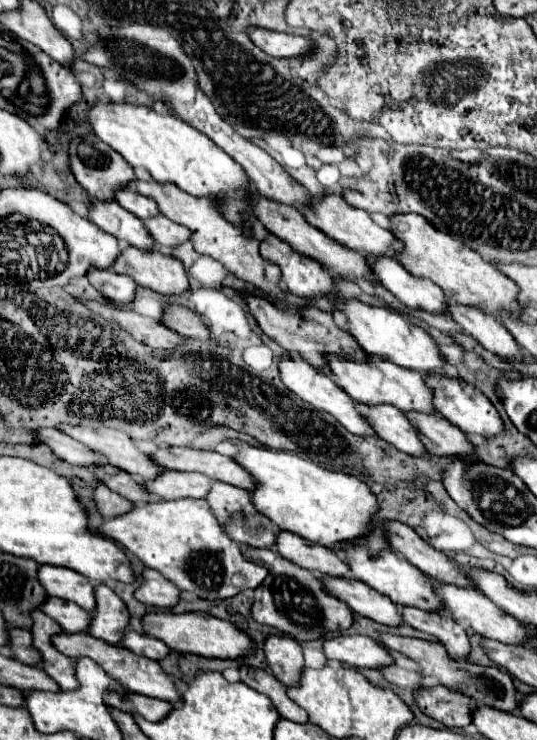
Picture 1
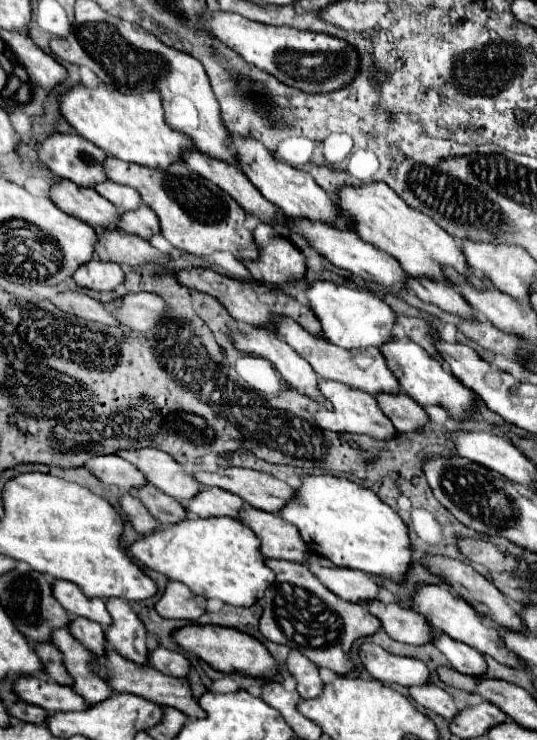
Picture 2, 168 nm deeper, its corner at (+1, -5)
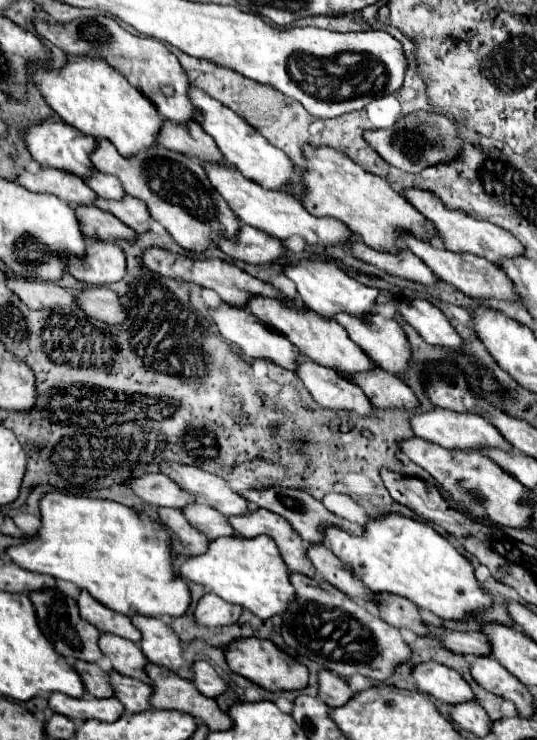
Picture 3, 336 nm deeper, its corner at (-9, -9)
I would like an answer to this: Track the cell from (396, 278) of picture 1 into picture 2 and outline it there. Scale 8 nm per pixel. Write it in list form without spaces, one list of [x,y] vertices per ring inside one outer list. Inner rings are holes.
[[[286,218],[284,226],[292,234],[302,236],[310,248],[314,248],[318,254],[322,254],[326,260],[330,260],[338,268],[350,270],[352,274],[358,274],[366,280],[380,282],[384,286],[394,286],[394,282],[404,282],[404,272],[400,264],[392,260],[392,256],[388,256],[386,252],[380,252],[376,246],[360,240],[356,232],[336,232],[336,228],[328,228],[326,224],[308,224],[306,220],[294,220],[294,218]]]

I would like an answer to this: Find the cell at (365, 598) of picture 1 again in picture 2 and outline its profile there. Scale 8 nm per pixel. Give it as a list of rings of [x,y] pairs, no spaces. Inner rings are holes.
[[[372,600],[368,610],[382,622],[382,628],[390,634],[390,638],[404,644],[428,644],[434,640],[436,630],[410,606],[400,606],[398,602],[384,604],[380,600]]]

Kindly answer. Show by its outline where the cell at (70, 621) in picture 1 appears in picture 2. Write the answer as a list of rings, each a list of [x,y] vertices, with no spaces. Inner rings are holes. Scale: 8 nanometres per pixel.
[[[76,618],[70,622],[70,634],[82,642],[86,648],[90,648],[96,656],[106,656],[106,636],[104,628],[88,618]]]

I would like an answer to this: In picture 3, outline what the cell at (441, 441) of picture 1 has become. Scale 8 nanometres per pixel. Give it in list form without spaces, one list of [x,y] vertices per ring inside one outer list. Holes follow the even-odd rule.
[[[378,366],[378,372],[366,372],[366,376],[354,376],[354,384],[360,384],[360,388],[370,396],[372,404],[376,408],[394,410],[418,410],[420,402],[410,390],[408,384],[404,384],[398,376],[390,376],[390,372],[382,370]]]

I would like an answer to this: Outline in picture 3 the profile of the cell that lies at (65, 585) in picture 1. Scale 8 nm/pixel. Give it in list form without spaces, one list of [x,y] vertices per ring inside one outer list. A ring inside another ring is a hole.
[[[80,590],[78,610],[80,610],[80,616],[86,622],[94,624],[100,632],[110,632],[110,634],[128,638],[132,642],[140,640],[140,632],[132,626],[128,616],[122,616],[118,612],[110,612],[110,608],[106,608],[102,602],[94,600],[86,590]]]

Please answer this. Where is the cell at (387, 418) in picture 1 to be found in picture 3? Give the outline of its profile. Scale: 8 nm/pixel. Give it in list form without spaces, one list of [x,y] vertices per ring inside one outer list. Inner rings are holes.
[[[300,356],[298,376],[318,406],[326,410],[356,412],[362,418],[370,418],[374,414],[374,406],[362,388],[358,384],[350,384],[350,380],[340,378],[332,368],[314,364],[312,360],[306,360],[306,356]]]

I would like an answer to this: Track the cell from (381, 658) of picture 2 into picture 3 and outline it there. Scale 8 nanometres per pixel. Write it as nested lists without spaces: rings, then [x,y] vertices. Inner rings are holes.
[[[422,662],[412,668],[412,680],[420,692],[430,694],[448,704],[474,700],[474,694],[466,680],[452,668],[438,662]]]

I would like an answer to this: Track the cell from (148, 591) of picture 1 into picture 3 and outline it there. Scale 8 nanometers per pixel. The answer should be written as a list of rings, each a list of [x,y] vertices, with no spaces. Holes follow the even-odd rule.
[[[204,594],[194,610],[194,620],[200,626],[230,626],[238,620],[240,610],[236,604],[230,604],[214,594]]]

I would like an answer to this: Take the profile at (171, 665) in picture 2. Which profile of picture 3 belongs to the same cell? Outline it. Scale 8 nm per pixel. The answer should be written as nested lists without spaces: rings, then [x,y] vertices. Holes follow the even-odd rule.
[[[196,660],[196,662],[192,664],[192,670],[194,670],[192,684],[194,684],[204,696],[216,698],[218,694],[222,694],[222,692],[226,690],[226,684],[222,682],[222,678],[214,672],[214,668],[212,668],[206,660]]]

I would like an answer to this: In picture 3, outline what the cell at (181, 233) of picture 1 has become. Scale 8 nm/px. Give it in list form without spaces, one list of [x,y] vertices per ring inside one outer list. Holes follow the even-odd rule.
[[[124,196],[124,200],[120,200],[120,202],[98,198],[96,206],[114,214],[118,220],[122,220],[126,226],[134,228],[136,232],[144,234],[150,230],[150,212],[146,210],[146,204],[142,204],[142,200],[138,200],[138,198]]]

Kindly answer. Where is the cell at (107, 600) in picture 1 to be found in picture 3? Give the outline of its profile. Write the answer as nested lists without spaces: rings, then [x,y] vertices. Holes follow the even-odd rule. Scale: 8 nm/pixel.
[[[138,614],[132,618],[132,624],[142,632],[140,648],[152,664],[178,672],[182,678],[188,678],[188,680],[192,678],[190,662],[186,662],[180,656],[182,652],[180,640],[176,632],[172,632],[172,628],[166,624],[166,620]]]

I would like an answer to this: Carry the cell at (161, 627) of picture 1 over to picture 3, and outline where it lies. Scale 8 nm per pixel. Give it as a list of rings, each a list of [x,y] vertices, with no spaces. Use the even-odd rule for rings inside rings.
[[[236,638],[224,648],[224,658],[232,672],[248,678],[250,682],[278,692],[278,690],[300,690],[308,684],[308,670],[292,656],[282,652],[274,642],[260,640],[260,638]]]

